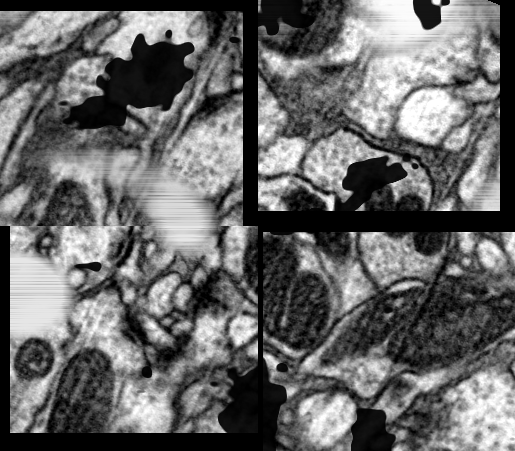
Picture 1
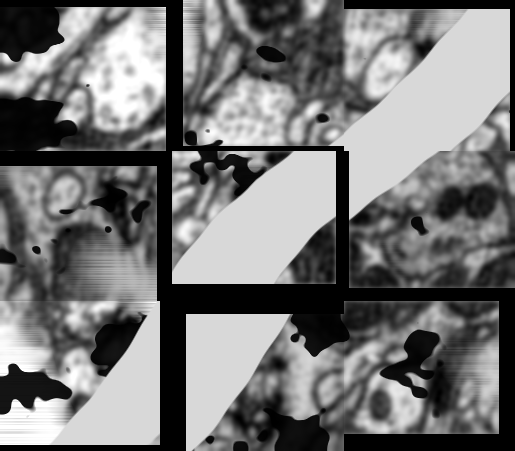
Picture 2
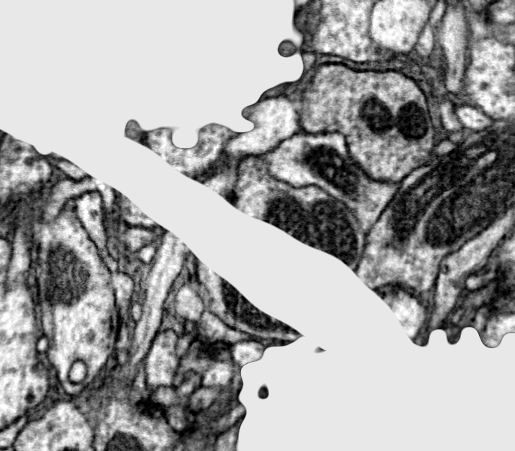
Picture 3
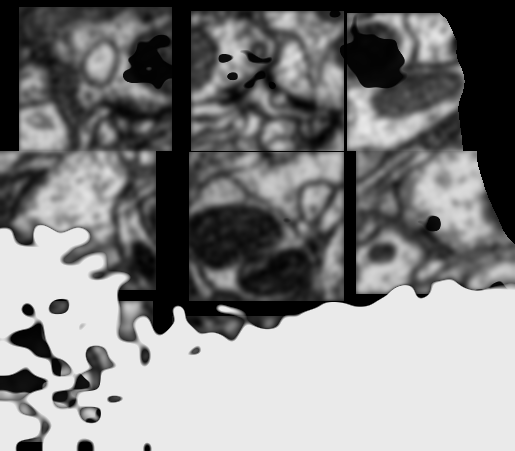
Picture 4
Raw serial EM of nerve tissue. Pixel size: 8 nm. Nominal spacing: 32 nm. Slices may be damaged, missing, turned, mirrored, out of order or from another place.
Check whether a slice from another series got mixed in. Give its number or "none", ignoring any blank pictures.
none

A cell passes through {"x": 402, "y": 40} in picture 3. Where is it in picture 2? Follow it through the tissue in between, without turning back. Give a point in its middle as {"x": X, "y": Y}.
{"x": 383, "y": 78}

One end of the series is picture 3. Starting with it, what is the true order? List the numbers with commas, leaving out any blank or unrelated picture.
3, 1, 4, 2

